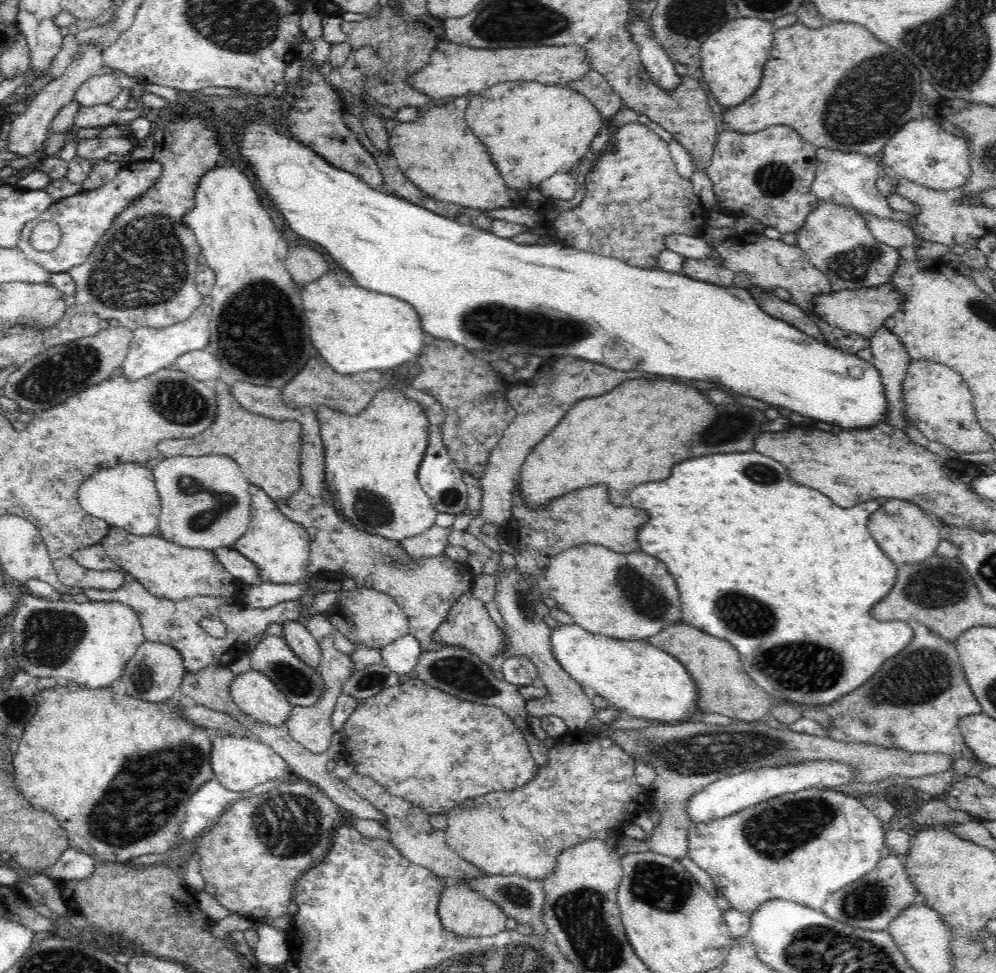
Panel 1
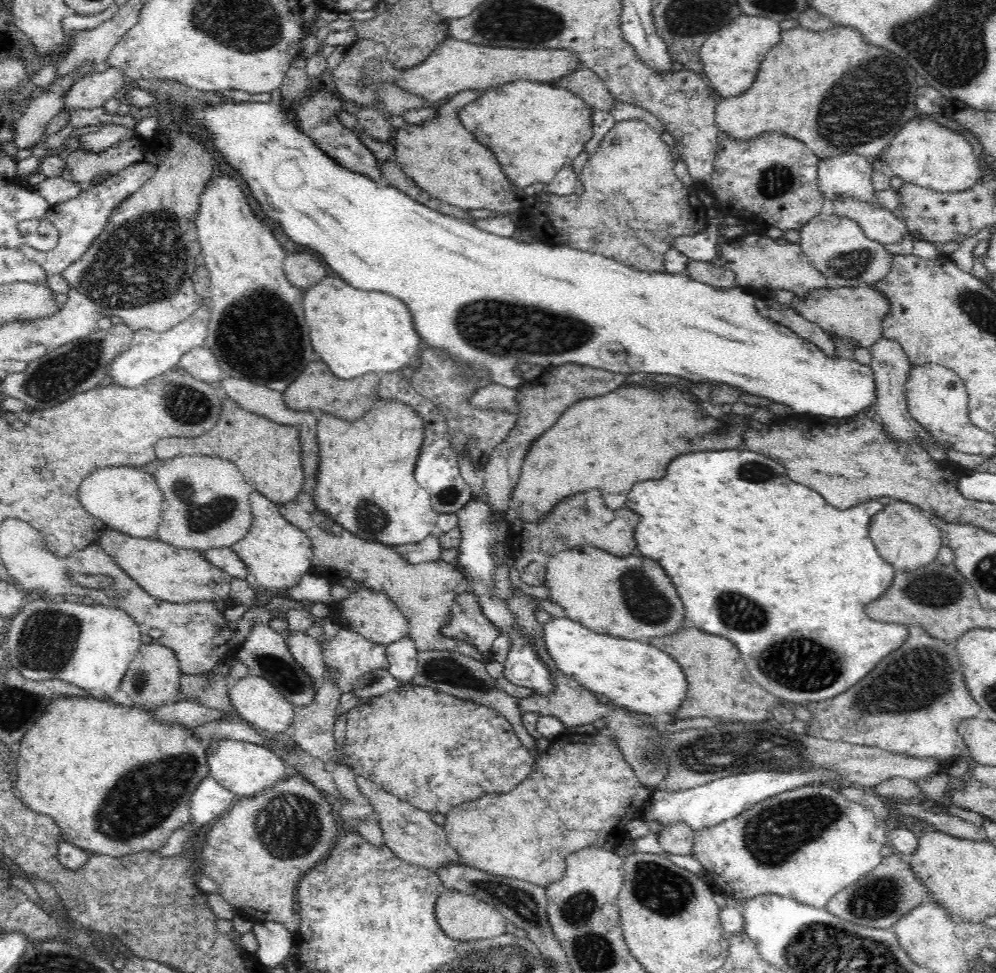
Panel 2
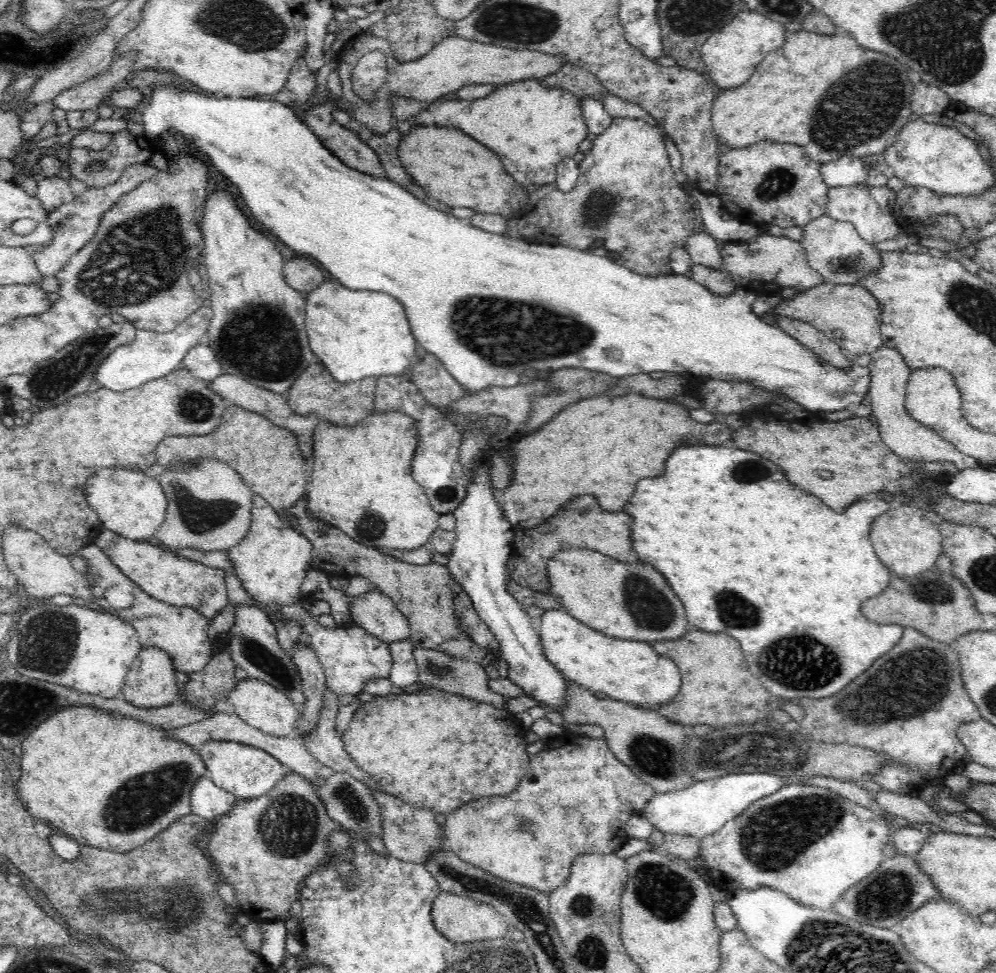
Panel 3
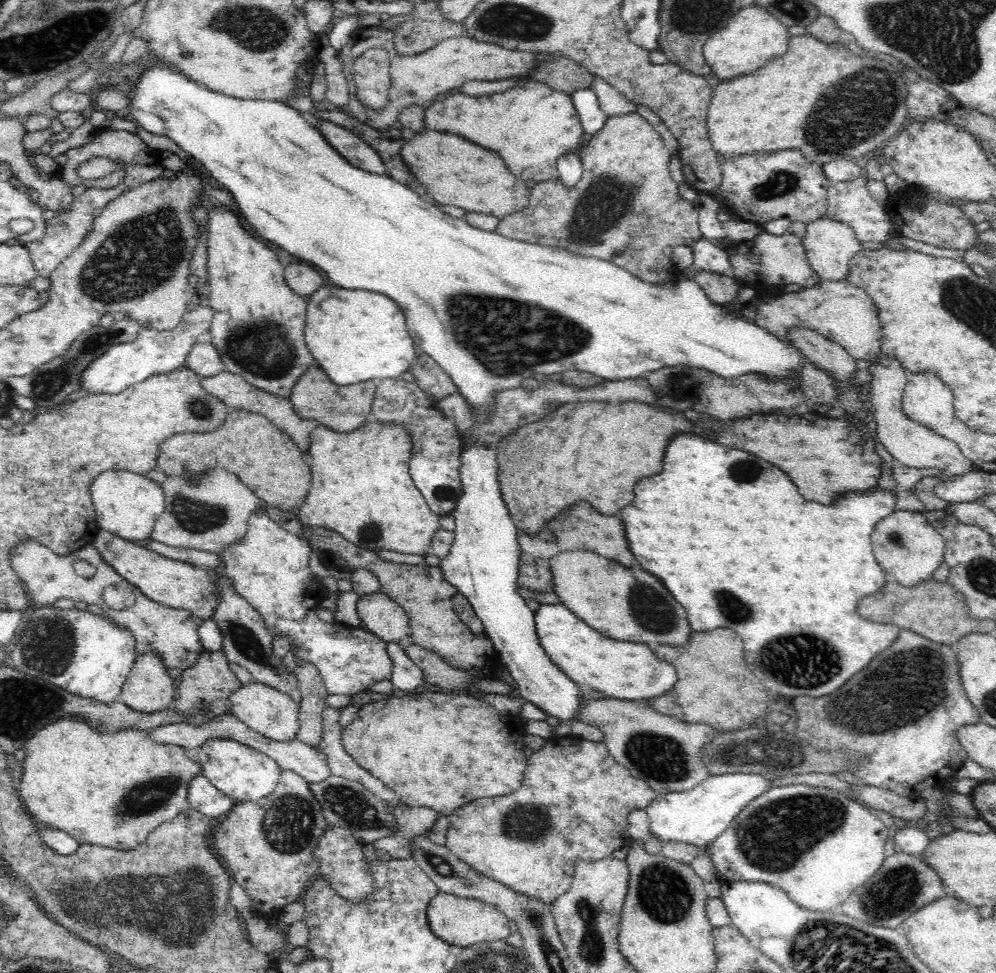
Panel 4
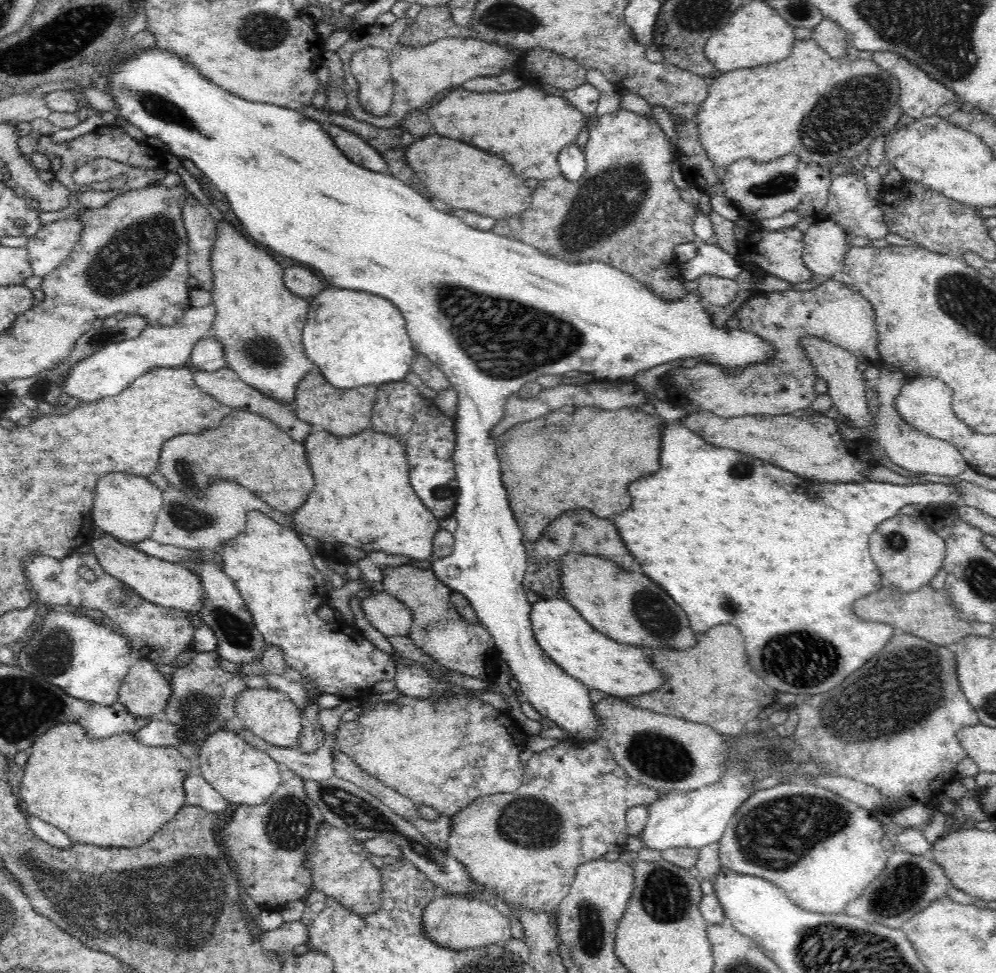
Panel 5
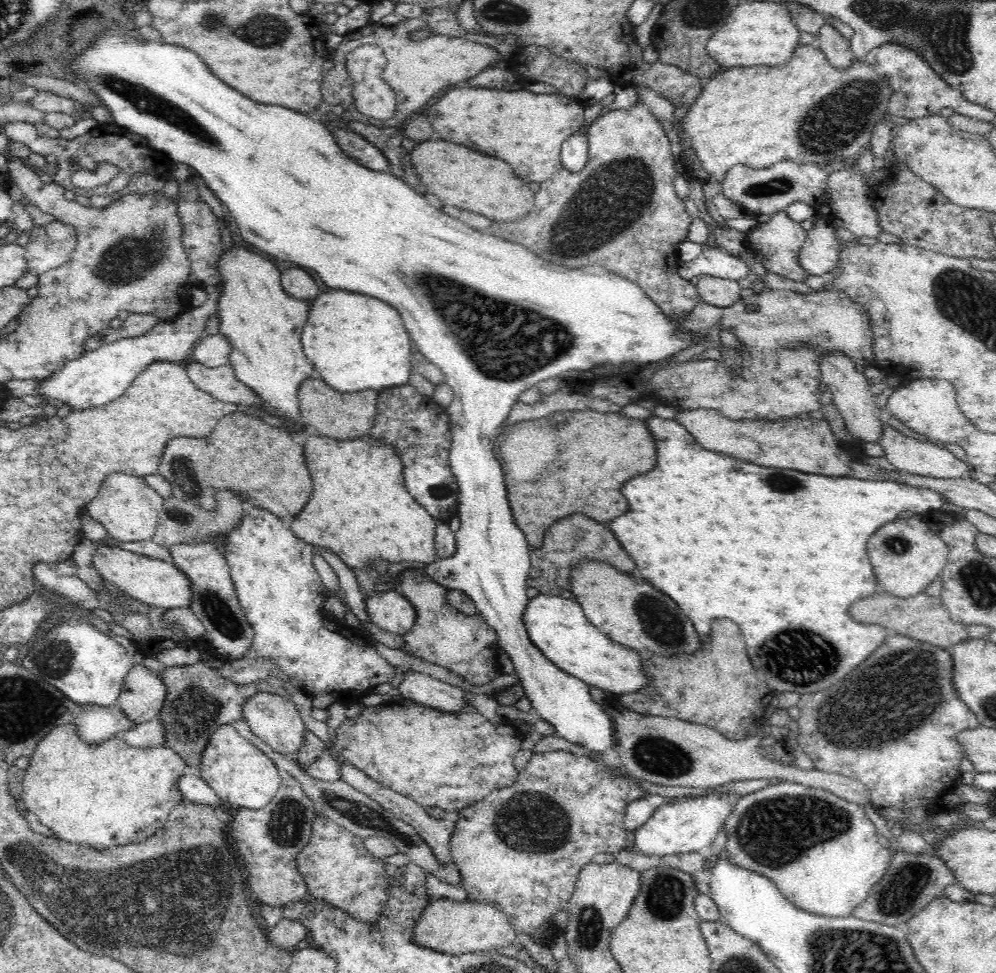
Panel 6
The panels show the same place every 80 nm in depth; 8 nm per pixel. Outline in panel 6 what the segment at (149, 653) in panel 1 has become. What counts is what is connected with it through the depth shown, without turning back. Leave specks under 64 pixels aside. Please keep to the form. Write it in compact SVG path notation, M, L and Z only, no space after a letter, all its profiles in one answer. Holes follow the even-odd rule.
M134 664L126 675L117 703L136 725L158 718L167 693L160 675L148 667Z

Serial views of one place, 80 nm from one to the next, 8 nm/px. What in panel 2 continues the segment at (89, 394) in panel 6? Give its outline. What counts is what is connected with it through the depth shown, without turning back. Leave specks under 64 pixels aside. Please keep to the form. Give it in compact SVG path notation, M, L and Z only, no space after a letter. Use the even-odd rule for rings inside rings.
M200 307L192 316L179 322L174 328L166 330L166 332L154 332L148 329L135 331L132 346L117 354L117 357L110 363L108 376L112 379L112 384L126 388L137 388L152 378L179 368L179 360L183 354L193 348L205 346L211 310L211 308Z

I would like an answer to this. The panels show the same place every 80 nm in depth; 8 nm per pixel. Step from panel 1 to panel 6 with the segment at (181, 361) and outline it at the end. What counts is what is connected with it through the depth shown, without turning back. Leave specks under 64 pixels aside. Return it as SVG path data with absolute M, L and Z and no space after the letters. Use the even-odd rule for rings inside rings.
M222 333L206 335L201 338L200 343L193 348L191 358L203 366L218 368L218 366L229 365L232 343Z

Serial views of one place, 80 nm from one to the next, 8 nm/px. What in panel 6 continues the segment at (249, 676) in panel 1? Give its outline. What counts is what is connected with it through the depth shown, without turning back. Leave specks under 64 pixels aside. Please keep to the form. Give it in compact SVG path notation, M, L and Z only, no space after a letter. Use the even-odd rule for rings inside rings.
M259 691L256 696L244 700L242 717L256 736L280 754L292 756L304 746L305 722L295 703L286 696Z

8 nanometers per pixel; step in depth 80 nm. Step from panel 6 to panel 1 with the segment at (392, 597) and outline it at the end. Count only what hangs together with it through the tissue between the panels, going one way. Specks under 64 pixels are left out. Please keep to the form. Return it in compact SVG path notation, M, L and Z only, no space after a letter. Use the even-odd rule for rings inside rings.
M358 586L353 590L340 589L340 596L323 614L353 644L383 649L388 644L409 634L409 620L403 608L389 594Z

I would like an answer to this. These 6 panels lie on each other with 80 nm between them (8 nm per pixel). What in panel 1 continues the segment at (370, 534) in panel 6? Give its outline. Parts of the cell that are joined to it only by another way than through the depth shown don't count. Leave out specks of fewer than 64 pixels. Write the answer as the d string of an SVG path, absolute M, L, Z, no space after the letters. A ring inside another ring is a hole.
M381 389L360 414L343 414L326 406L315 410L325 448L325 483L344 518L358 530L394 541L420 536L435 524L439 512L418 480L417 472L430 440L430 426L425 410L416 401L404 397L399 389Z

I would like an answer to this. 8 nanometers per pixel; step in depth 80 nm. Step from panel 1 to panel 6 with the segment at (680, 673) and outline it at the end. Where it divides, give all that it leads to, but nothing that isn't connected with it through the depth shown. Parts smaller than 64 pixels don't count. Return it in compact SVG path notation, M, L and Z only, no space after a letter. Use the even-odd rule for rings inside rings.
M540 593L528 601L523 614L523 625L530 641L546 658L560 670L579 678L588 686L596 686L621 695L640 690L647 683L647 676L643 671L643 655L608 640L602 631L586 618L586 613L576 599Z

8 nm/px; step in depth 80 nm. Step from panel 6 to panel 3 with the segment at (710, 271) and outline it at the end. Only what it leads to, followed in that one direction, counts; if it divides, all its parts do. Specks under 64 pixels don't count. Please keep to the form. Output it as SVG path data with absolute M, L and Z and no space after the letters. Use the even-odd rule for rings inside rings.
M706 231L686 238L684 249L690 253L693 264L722 269L721 243Z

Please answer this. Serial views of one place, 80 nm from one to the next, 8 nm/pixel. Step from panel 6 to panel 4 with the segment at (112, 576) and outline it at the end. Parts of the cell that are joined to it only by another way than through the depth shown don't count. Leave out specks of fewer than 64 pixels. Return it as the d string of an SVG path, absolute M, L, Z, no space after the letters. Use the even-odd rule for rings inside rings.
M100 529L91 544L98 549L103 561L109 564L122 578L138 587L140 592L170 608L184 609L202 619L210 619L218 606L217 574L214 569L206 569L166 558L157 552L148 550L139 542L128 541L112 532Z

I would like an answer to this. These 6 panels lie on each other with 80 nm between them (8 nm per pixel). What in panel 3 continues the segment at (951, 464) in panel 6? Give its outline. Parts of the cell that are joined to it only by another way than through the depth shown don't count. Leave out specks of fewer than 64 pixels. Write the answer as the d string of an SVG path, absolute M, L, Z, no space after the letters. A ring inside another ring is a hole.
M882 345L871 355L868 368L871 372L869 390L869 396L872 399L871 415L875 416L880 437L890 451L912 462L953 462L959 471L979 466L975 458L962 454L954 444L946 441L935 430L924 426L922 422L908 414L905 400L911 369L906 365L902 354L889 346Z

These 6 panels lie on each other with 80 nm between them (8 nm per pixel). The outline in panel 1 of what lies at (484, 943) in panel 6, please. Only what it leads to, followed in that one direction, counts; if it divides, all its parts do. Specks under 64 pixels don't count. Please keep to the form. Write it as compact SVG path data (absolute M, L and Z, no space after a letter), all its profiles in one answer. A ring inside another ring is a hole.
M460 885L446 886L440 897L438 915L446 930L466 937L494 936L506 930L506 921L509 919L491 899Z

